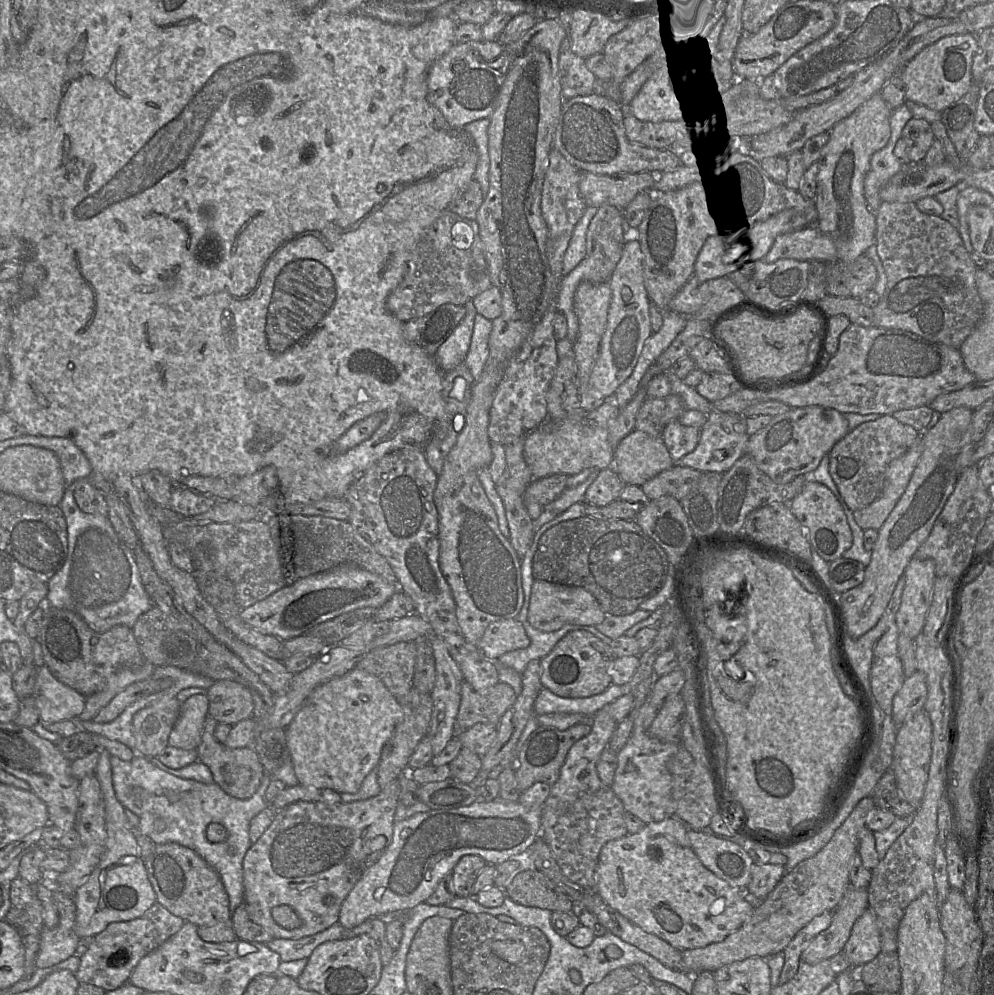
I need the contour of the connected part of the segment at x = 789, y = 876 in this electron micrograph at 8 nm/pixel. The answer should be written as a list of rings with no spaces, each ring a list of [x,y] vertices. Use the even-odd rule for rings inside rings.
[[[871,796],[861,799],[843,824],[835,831],[830,841],[813,857],[801,861],[790,872],[785,873],[773,891],[759,905],[754,905],[752,916],[738,930],[721,942],[700,948],[680,950],[682,952],[682,970],[697,975],[703,971],[715,972],[724,965],[750,957],[768,958],[783,952],[795,935],[814,917],[826,911],[834,911],[847,888],[851,887],[849,885],[849,872],[858,851],[859,833],[866,827],[867,819],[875,807]]]

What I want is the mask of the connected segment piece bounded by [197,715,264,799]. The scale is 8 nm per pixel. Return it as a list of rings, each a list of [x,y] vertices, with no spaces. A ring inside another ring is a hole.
[[[207,715],[202,731],[201,743],[197,748],[198,761],[207,766],[213,776],[213,781],[228,795],[238,799],[249,799],[260,787],[264,776],[264,768],[259,756],[252,746],[232,749],[218,742],[214,731],[218,722]]]

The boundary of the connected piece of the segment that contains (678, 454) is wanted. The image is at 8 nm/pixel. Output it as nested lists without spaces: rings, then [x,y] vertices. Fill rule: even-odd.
[[[679,420],[667,424],[662,432],[662,439],[674,464],[696,448],[699,437],[699,428],[685,426]]]

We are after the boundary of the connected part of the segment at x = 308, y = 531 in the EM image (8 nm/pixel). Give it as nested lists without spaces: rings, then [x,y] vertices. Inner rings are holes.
[[[285,513],[268,515],[265,520],[281,560],[286,586],[342,564],[357,565],[397,584],[397,578],[387,560],[348,520]]]

